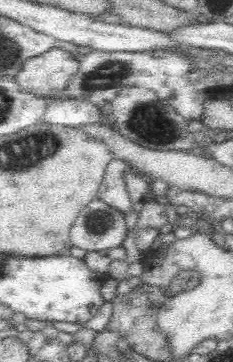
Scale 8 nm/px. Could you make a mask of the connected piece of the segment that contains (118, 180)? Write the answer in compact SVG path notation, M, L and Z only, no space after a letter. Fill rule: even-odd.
M113 158L105 167L102 183L98 188L97 197L107 201L109 205L121 211L128 211L133 204L127 192L127 170L129 166L124 160Z

